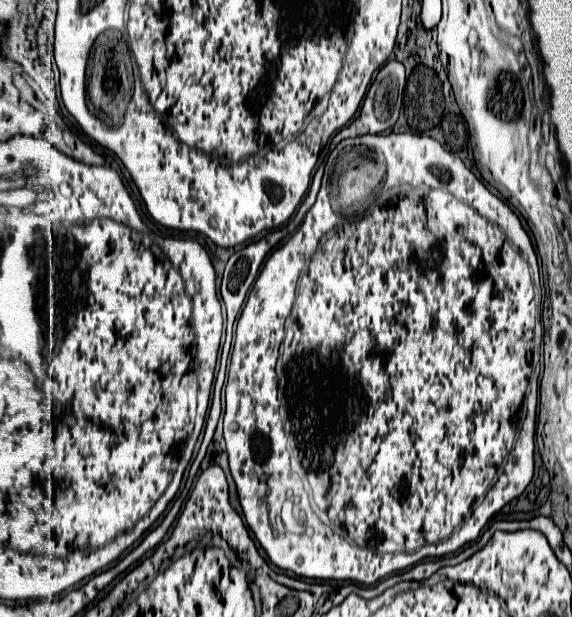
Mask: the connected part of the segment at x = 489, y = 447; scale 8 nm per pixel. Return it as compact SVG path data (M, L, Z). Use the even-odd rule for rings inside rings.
M378 134L378 136L368 136L368 140L364 140L364 144L368 144L366 148L376 148L378 152L384 154L384 162L386 162L386 180L384 180L383 187L378 198L378 204L364 216L360 218L358 222L348 222L343 220L340 214L334 212L334 199L339 195L339 185L337 183L338 178L342 178L339 170L342 167L341 161L348 162L350 158L341 158L345 156L349 151L351 155L351 138L341 141L333 151L330 152L326 159L324 175L321 182L321 187L318 192L318 198L316 198L316 204L308 210L302 226L298 228L298 232L294 232L280 248L276 248L270 258L266 260L264 264L264 270L260 272L258 280L254 282L250 294L248 294L248 304L244 306L242 310L242 316L238 318L238 326L236 326L236 344L234 344L234 350L232 350L232 362L230 362L230 368L228 368L228 382L226 382L226 414L224 414L224 440L226 440L226 452L228 452L228 462L230 462L230 474L234 478L234 484L236 484L236 490L238 490L238 500L240 500L240 506L242 506L242 514L244 514L244 520L248 524L248 528L254 532L256 540L260 542L260 546L266 550L270 562L282 570L290 570L294 572L296 576L302 576L302 578L312 578L312 580L354 580L354 582L360 582L360 584L376 584L378 580L394 574L394 572L400 572L400 570L406 570L410 566L414 566L416 562L422 562L426 558L440 558L440 556L446 556L446 554L452 554L456 552L458 548L462 548L464 544L472 542L478 538L480 530L486 526L486 522L498 512L502 510L510 500L518 498L526 486L530 484L532 476L534 476L534 434L536 427L537 417L537 404L538 404L538 381L540 379L541 372L541 346L544 336L544 328L541 323L541 304L542 299L542 287L540 284L539 276L539 265L538 258L535 252L535 248L518 216L498 198L494 196L492 192L488 192L488 188L464 166L464 162L460 159L458 154L450 152L450 150L444 150L440 146L440 142L436 142L434 138L426 136L425 134ZM496 226L498 226L498 266L496 266ZM282 404L282 414L278 416L278 406ZM302 458L306 458L306 468L302 463Z

